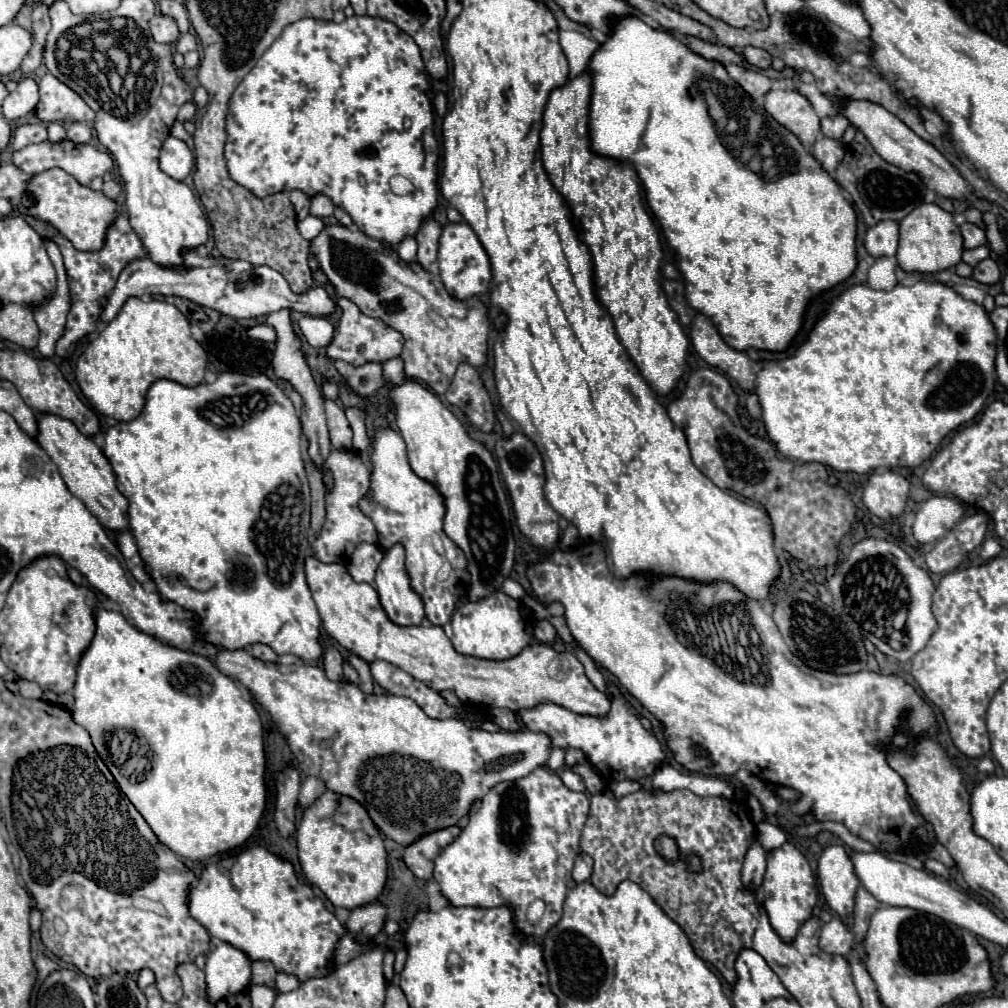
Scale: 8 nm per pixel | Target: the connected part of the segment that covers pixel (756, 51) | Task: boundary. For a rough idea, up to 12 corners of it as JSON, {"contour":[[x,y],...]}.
{"contour":[[745,46],[743,56],[749,66],[769,68],[769,52]]}

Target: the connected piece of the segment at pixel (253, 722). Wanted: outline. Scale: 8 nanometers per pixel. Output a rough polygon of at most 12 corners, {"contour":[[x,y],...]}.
{"contour":[[97,608],[75,722],[175,854],[265,810],[263,726],[209,658]]}

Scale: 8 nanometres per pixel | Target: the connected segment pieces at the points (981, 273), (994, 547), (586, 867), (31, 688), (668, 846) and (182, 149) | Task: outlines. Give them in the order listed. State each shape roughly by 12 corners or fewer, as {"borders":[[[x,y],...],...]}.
{"borders":[[[985,258],[973,268],[981,284],[997,284],[1001,266],[995,258]],[[987,538],[981,546],[985,560],[1001,552],[999,538]],[[579,854],[571,872],[575,882],[585,882],[591,876],[591,858]],[[17,680],[23,698],[41,698],[35,682]],[[657,838],[655,846],[661,856],[675,860],[677,846],[671,838]],[[169,136],[159,164],[167,176],[185,180],[195,158],[183,140]]]}

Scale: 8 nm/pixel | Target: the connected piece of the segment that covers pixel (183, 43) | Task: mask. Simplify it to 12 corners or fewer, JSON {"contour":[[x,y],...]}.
{"contour":[[181,34],[175,50],[187,54],[197,48],[193,34]]}

